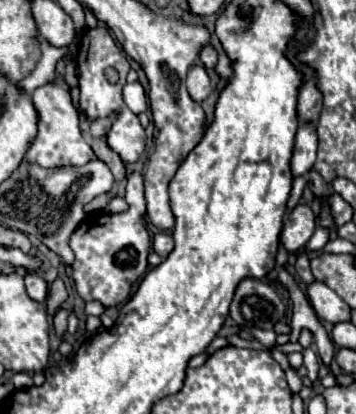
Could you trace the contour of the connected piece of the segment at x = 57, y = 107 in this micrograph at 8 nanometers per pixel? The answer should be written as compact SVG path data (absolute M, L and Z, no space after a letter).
M50 83L50 85L38 87L32 93L32 101L38 109L40 123L38 123L38 135L26 153L26 163L36 163L40 167L50 169L50 167L78 167L78 165L84 165L90 159L94 159L92 147L82 137L80 115L72 103L68 85Z

